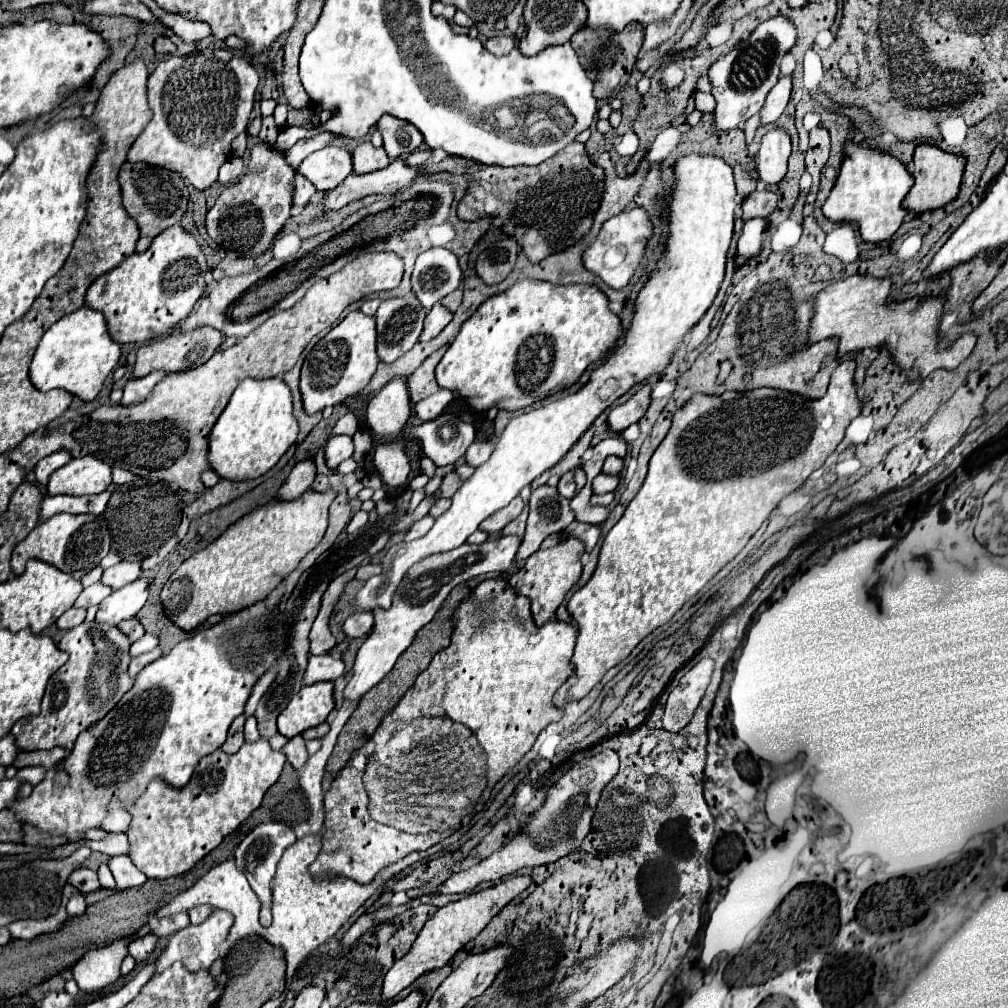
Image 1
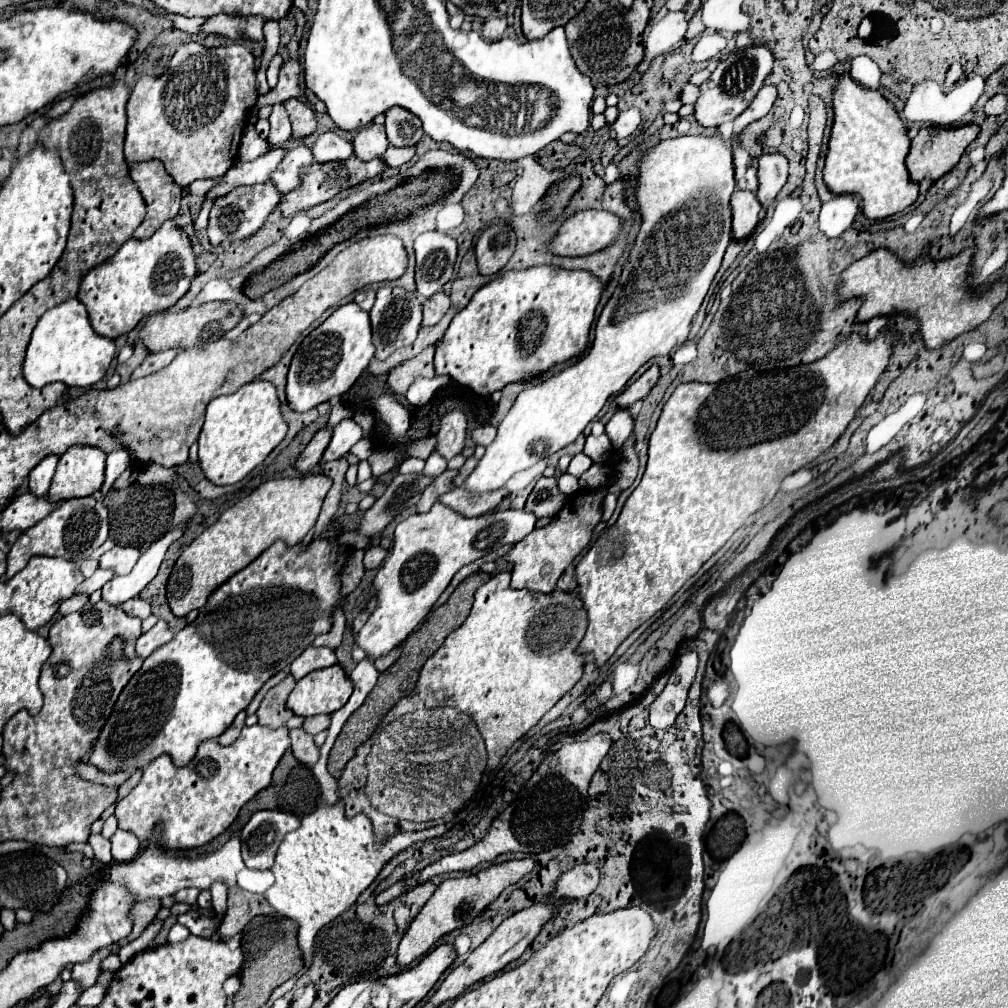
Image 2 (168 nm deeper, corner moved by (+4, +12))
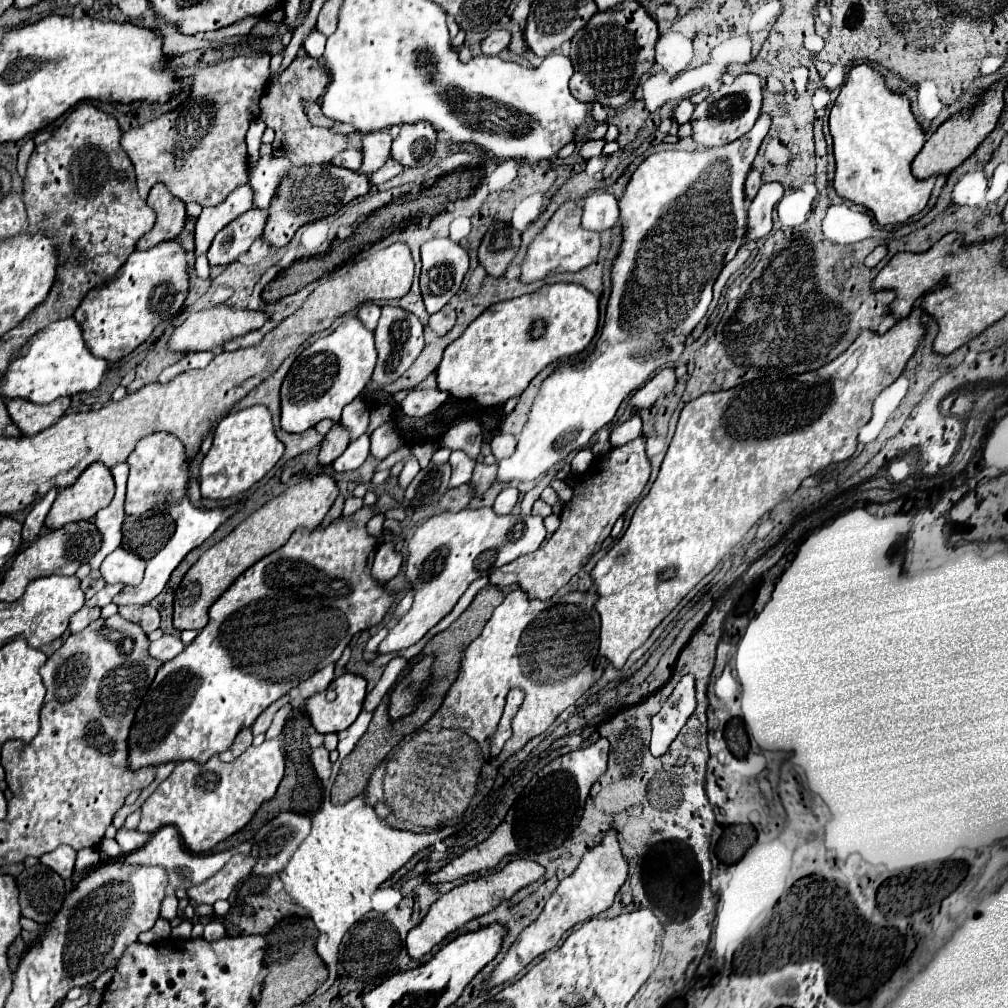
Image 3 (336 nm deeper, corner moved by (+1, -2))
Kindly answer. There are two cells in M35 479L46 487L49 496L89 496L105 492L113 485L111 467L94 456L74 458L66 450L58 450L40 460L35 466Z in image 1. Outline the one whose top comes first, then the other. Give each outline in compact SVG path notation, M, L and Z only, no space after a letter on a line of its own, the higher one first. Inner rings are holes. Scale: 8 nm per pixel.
M63 449L53 452L50 456L46 456L35 466L35 479L42 484L42 486L47 486L52 473L68 464L71 458L73 458L72 455Z
M84 456L73 457L68 464L55 470L45 487L49 496L89 496L105 492L111 485L111 467L94 456Z

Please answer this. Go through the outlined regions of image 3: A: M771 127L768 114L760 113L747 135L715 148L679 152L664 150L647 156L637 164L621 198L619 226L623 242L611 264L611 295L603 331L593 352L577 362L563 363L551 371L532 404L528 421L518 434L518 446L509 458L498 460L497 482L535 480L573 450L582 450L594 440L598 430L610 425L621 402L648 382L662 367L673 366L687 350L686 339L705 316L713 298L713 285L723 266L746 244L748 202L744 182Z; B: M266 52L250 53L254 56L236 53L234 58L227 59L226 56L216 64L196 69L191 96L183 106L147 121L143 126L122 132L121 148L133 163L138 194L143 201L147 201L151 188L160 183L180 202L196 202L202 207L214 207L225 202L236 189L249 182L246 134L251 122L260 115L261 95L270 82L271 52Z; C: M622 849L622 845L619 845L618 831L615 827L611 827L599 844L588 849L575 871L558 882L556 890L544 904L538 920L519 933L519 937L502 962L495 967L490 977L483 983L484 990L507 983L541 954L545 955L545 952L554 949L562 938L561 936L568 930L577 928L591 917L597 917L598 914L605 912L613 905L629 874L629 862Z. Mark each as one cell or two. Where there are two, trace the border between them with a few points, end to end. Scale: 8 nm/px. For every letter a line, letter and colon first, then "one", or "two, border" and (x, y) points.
A: one
B: one
C: one

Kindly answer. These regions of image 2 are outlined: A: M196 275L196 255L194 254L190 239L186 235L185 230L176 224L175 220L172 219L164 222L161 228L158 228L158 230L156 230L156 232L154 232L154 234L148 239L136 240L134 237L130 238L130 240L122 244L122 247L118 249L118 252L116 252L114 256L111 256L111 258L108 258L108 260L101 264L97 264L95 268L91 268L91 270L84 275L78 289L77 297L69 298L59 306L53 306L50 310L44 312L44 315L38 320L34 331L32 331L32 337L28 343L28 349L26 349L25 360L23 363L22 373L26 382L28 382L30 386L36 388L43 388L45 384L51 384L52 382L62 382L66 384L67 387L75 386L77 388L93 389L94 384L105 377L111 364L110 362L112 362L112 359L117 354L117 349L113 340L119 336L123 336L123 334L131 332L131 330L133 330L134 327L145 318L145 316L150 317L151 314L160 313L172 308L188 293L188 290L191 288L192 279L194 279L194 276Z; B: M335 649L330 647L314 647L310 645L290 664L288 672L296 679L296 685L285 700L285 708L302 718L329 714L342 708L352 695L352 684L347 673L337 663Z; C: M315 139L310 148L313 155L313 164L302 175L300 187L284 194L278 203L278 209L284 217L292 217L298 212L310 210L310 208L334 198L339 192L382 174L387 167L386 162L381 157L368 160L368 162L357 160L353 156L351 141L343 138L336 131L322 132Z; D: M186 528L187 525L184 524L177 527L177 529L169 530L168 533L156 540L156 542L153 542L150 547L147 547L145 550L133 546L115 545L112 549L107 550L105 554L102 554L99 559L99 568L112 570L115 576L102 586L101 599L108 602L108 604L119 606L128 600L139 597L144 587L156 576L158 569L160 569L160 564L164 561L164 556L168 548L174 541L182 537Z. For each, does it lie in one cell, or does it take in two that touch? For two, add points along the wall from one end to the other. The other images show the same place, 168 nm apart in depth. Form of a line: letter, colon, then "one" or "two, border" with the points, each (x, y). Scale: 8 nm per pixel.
A: two, border (77, 297), (87, 312), (91, 326), (101, 335), (113, 339)
B: two, border (336, 663), (309, 671), (296, 681)
C: two, border (352, 156), (342, 162), (313, 162)
D: two, border (142, 550), (139, 558), (127, 573), (115, 575)

